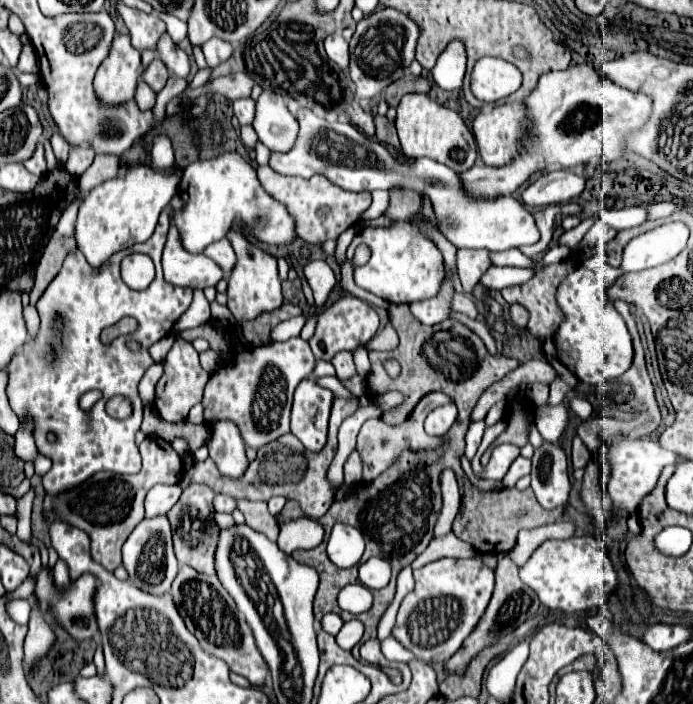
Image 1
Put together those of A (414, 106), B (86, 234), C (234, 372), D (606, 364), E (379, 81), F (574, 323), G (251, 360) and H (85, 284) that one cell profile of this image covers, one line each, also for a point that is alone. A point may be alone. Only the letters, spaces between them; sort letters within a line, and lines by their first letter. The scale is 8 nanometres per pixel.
A
B
C G
D F
E
H

